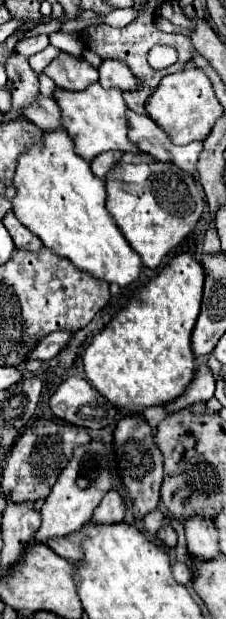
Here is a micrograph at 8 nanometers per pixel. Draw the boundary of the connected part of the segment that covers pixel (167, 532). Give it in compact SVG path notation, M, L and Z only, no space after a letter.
M169 519L163 521L163 527L157 531L157 537L159 537L167 547L175 547L175 545L177 545L177 533L175 533L175 529L171 527Z

